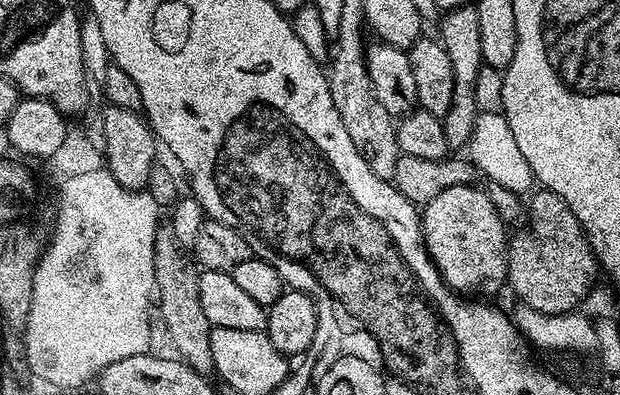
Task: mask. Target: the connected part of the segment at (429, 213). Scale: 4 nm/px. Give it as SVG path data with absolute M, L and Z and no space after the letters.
M471 184L451 186L451 190L443 190L439 198L431 198L431 202L424 205L420 218L425 249L447 287L469 298L493 298L489 296L506 287L507 226L499 218L484 187Z

